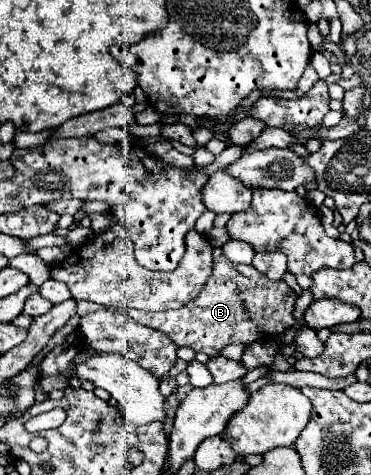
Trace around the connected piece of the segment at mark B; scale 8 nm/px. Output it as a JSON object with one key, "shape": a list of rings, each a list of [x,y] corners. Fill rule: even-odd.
{"shape":[[[221,255],[213,263],[213,275],[209,283],[203,287],[197,299],[189,301],[185,307],[177,311],[137,311],[129,309],[127,315],[137,323],[159,329],[167,333],[179,347],[187,345],[193,351],[207,353],[209,357],[217,357],[223,347],[231,343],[255,343],[265,337],[279,337],[285,331],[293,329],[295,323],[295,291],[285,281],[273,281],[253,265],[241,265],[225,259]]]}

